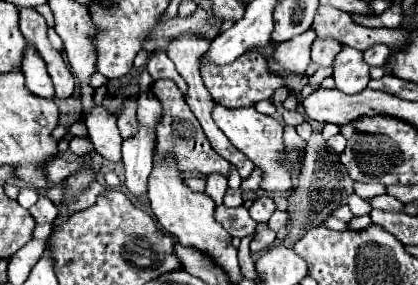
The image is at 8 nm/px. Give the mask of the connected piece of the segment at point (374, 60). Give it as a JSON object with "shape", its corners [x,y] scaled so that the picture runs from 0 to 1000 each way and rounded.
{"shape":[[[904,154],[904,161],[890,161],[890,168],[871,175],[871,211],[885,232],[919,232],[928,218],[923,204],[933,204],[933,189],[938,189],[933,168],[923,168],[919,154]]]}

